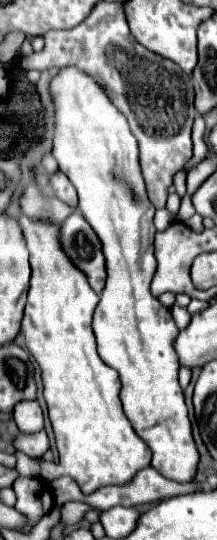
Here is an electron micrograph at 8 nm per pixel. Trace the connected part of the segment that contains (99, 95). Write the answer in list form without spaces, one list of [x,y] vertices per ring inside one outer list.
[[[71,66],[61,68],[59,74],[49,84],[49,94],[55,106],[55,134],[53,134],[53,156],[59,164],[59,170],[73,182],[79,194],[79,210],[85,220],[93,226],[103,244],[103,254],[107,260],[107,284],[101,292],[101,300],[93,314],[93,332],[97,336],[97,350],[103,362],[119,372],[121,378],[121,400],[123,410],[133,426],[133,430],[145,440],[153,452],[151,466],[175,482],[193,482],[199,464],[199,452],[191,434],[191,422],[187,406],[183,402],[183,390],[177,382],[177,354],[173,340],[179,334],[169,308],[165,308],[157,298],[151,296],[149,284],[157,268],[155,258],[155,226],[153,214],[155,206],[149,202],[145,182],[139,166],[139,146],[137,138],[129,130],[127,118],[109,102],[105,88],[83,74],[83,70]]]

